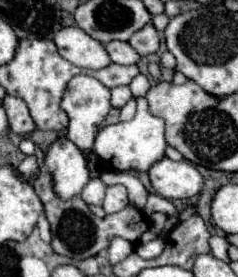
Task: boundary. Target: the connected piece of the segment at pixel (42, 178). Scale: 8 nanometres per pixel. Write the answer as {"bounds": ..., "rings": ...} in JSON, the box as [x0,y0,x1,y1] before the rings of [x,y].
{"bounds":[34,171,150,261],"rings":[[[42,171],[36,181],[34,181],[34,191],[38,193],[42,205],[44,205],[44,211],[46,211],[46,219],[50,221],[52,225],[52,247],[58,255],[66,255],[66,257],[72,257],[76,261],[80,259],[88,259],[88,257],[94,257],[98,255],[102,249],[108,249],[110,241],[114,237],[122,237],[130,243],[136,243],[140,239],[140,235],[150,227],[150,221],[148,217],[144,217],[142,211],[138,211],[136,207],[128,205],[126,209],[114,213],[114,215],[106,215],[104,219],[96,217],[88,205],[80,199],[80,197],[74,197],[70,201],[62,201],[56,193],[54,193],[54,181],[52,181],[52,175]]]}

